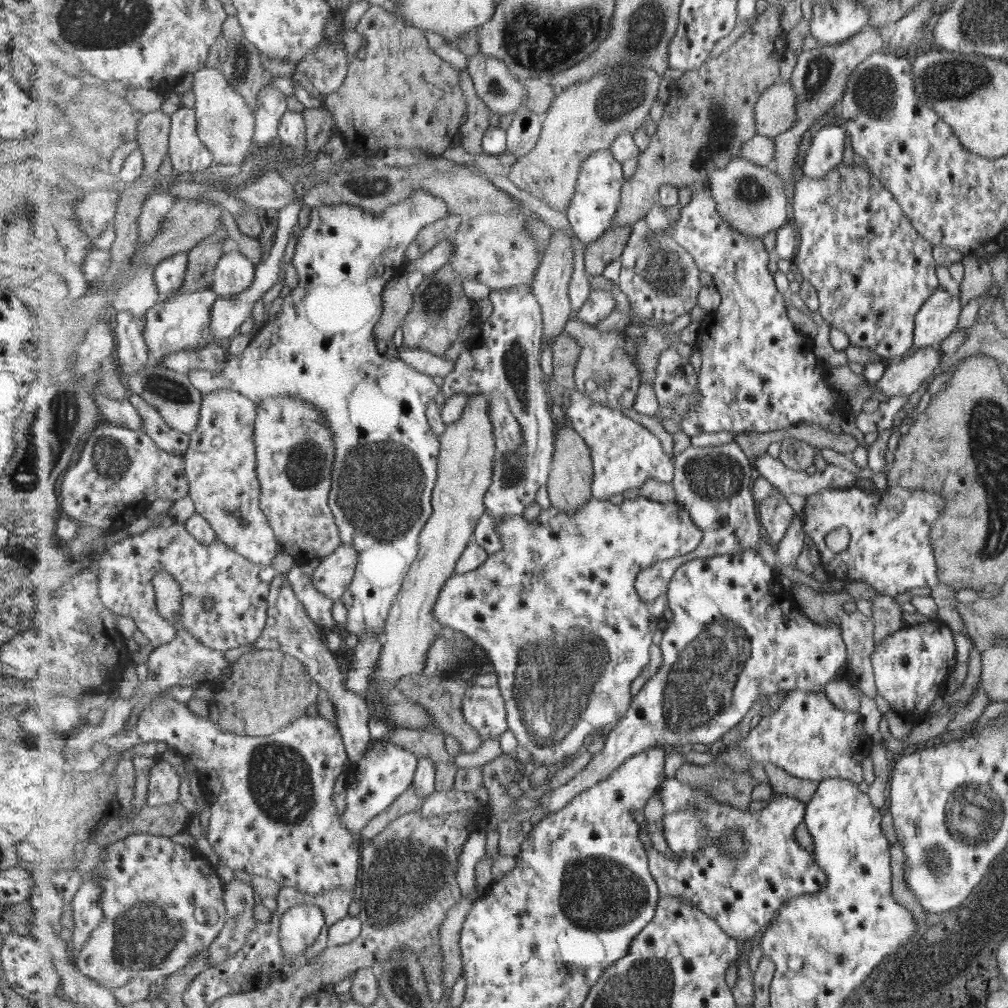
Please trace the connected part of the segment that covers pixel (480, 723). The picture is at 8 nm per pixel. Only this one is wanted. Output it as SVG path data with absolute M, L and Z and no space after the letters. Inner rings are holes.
M470 686L463 700L464 718L475 730L479 730L482 740L496 738L510 730L506 703L501 688L491 686Z

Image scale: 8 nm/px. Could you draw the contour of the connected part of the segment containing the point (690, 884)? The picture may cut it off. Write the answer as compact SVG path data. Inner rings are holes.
M667 777L658 791L661 794L665 810L663 818L669 813L678 810L686 811L688 807L696 808L699 806L699 818L710 828L706 840L704 840L704 846L695 854L685 856L685 858L667 859L659 850L651 849L648 851L650 869L658 882L661 897L681 897L685 902L689 901L695 908L711 915L711 918L719 923L719 926L728 936L743 941L751 941L761 928L766 927L767 930L771 926L770 922L774 920L785 901L790 901L790 898L810 895L825 888L825 884L827 884L826 871L817 866L813 853L805 850L795 836L796 829L806 817L807 803L787 795L777 794L773 795L773 799L764 809L757 812L743 812L743 810L734 809L727 803L715 802L703 791L683 785L683 782L678 782L674 777ZM729 828L741 830L747 841L748 848L742 859L727 859L719 851L719 840L721 840L721 836L725 836L725 832Z

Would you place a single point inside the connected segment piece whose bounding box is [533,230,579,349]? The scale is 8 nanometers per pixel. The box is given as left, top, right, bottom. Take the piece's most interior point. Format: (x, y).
(553, 278)

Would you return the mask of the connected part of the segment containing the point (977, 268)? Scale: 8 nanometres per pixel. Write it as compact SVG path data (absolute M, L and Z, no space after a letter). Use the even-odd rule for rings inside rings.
M967 255L962 257L960 263L964 273L962 281L959 282L959 295L957 298L965 306L970 300L975 300L987 293L986 290L991 284L991 270L986 259L978 256Z

